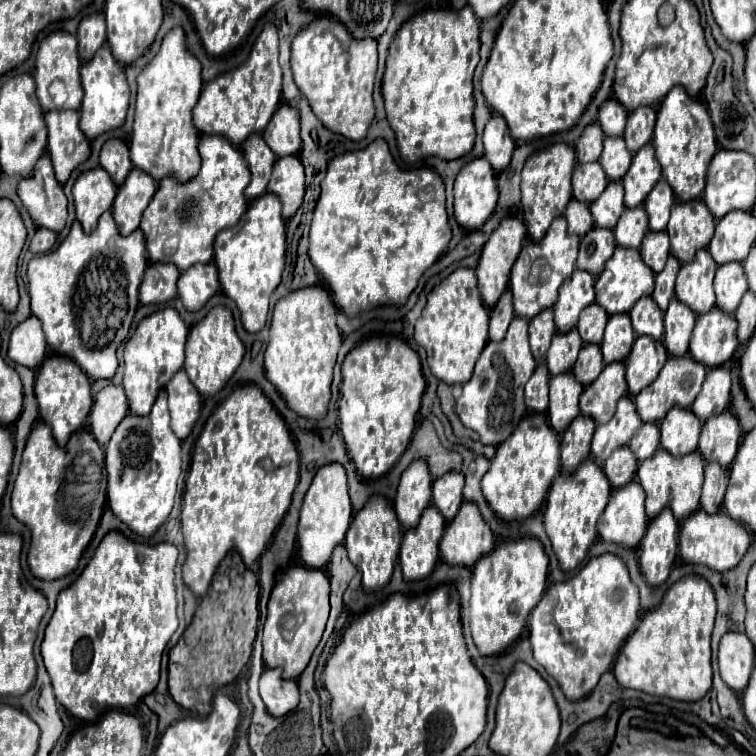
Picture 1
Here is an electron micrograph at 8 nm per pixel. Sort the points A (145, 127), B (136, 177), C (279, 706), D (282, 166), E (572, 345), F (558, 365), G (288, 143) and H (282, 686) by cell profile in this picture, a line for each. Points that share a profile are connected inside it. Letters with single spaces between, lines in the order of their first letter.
A
B
C H
D
E F
G

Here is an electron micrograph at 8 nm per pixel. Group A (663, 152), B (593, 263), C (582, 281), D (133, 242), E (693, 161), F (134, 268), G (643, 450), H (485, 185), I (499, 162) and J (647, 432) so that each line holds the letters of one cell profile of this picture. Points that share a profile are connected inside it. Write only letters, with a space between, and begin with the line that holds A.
A E
B
C
D F
G J
H
I

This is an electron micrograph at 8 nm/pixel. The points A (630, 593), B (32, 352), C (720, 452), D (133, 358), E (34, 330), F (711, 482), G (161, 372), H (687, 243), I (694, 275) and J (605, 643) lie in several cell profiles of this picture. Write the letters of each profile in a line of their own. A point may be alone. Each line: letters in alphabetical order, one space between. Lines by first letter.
A J
B E
C
D G
F
H
I

